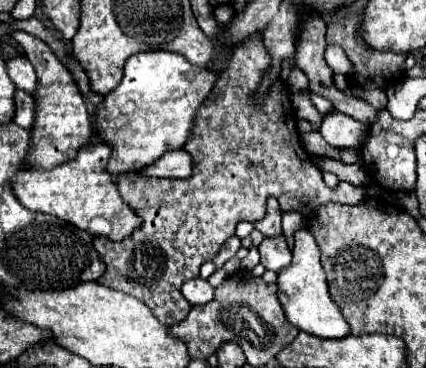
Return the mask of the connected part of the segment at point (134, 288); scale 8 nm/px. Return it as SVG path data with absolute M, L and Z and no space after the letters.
M254 35L252 39L234 49L232 61L218 75L214 91L196 111L192 135L184 145L184 151L192 155L192 175L188 179L146 179L136 171L122 173L116 177L122 201L128 203L138 217L142 217L142 225L134 229L132 235L126 237L124 241L110 241L108 237L94 239L94 249L98 251L98 255L106 265L106 271L98 279L98 283L140 299L154 313L154 317L166 327L172 327L174 323L182 321L192 309L192 305L186 303L186 299L180 293L182 283L194 279L198 275L200 265L218 255L220 247L226 243L226 239L234 235L234 229L240 221L254 223L262 219L266 215L266 199L270 195L274 195L280 201L282 211L298 211L302 215L308 215L312 209L328 201L354 205L360 203L364 197L364 187L358 189L344 181L340 181L338 187L328 187L322 181L322 173L306 153L300 135L296 133L294 109L286 83L278 81L270 89L266 103L258 105L260 109L254 107L252 91L258 79L264 75L268 63L270 57L266 55L266 49L258 35Z

